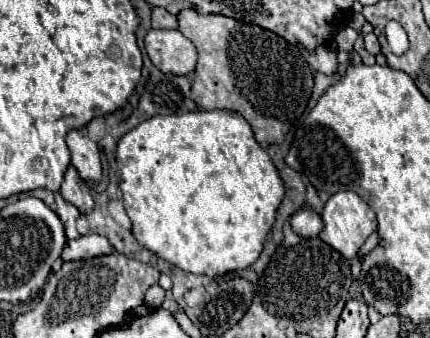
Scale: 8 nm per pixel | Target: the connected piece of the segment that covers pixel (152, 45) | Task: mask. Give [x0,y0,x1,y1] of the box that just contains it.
[144,29,198,75]

